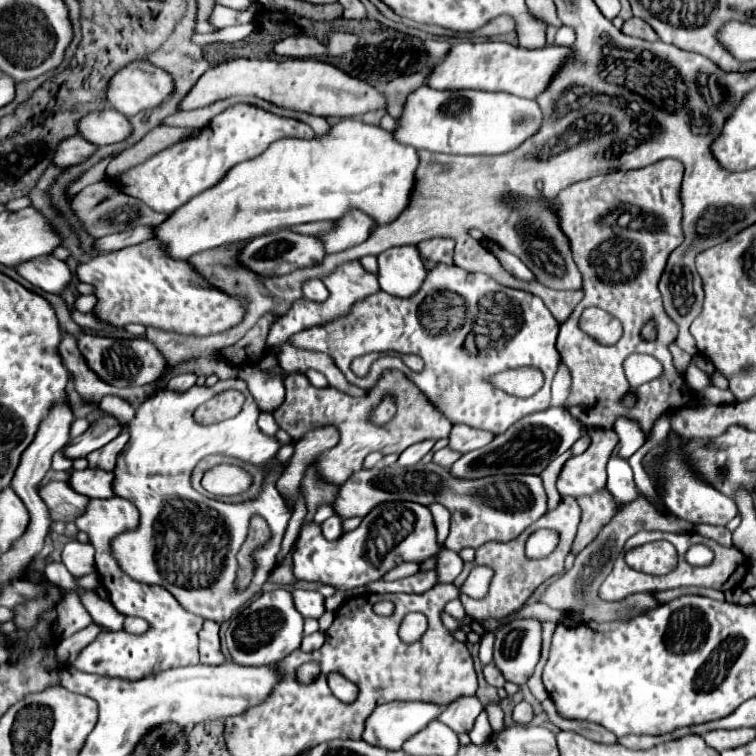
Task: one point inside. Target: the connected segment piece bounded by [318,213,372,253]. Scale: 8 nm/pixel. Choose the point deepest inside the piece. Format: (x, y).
(351, 230)

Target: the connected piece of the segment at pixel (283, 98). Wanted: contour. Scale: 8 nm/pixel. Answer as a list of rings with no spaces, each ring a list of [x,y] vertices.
[[[232,59],[206,71],[180,109],[198,109],[216,101],[248,95],[270,101],[284,109],[296,109],[320,117],[354,117],[368,111],[386,111],[386,97],[362,79],[356,79],[342,69],[316,59],[286,59],[286,61],[260,61],[260,59]]]

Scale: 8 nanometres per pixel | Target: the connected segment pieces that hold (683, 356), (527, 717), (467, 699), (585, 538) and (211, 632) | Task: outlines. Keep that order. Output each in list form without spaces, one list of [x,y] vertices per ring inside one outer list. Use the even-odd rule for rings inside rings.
[[[674,343],[670,345],[670,351],[672,351],[672,355],[674,355],[674,367],[684,375],[684,371],[686,371],[686,367],[688,367],[688,363],[690,363],[690,355],[688,353],[684,353],[684,351],[680,351]]]
[[[522,701],[522,703],[518,703],[518,705],[514,707],[514,721],[516,721],[516,723],[528,725],[532,719],[534,719],[534,709],[532,709],[530,703]]]
[[[462,695],[456,701],[452,701],[438,719],[456,733],[468,733],[480,711],[482,703],[476,695]]]
[[[608,487],[590,495],[590,501],[582,501],[578,505],[582,509],[582,519],[578,525],[578,535],[572,545],[574,555],[578,555],[586,545],[590,545],[590,541],[598,537],[598,533],[610,521],[610,517],[614,517],[620,511],[620,505],[614,501]]]
[[[204,621],[198,637],[200,637],[200,663],[204,665],[224,663],[224,655],[220,651],[220,639],[218,639],[218,623]]]

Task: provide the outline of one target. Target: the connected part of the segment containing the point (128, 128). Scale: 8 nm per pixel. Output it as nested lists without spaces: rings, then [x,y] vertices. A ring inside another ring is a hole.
[[[106,109],[100,113],[88,113],[86,119],[80,121],[78,131],[94,145],[114,145],[126,141],[132,135],[132,123],[126,115]]]

